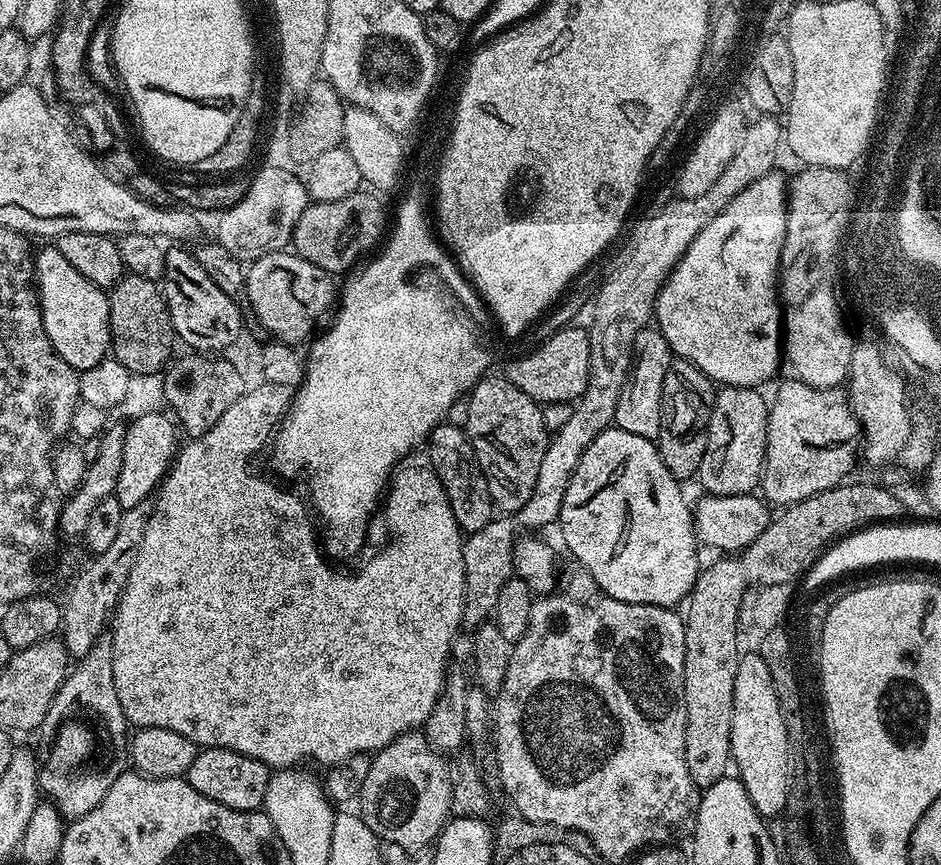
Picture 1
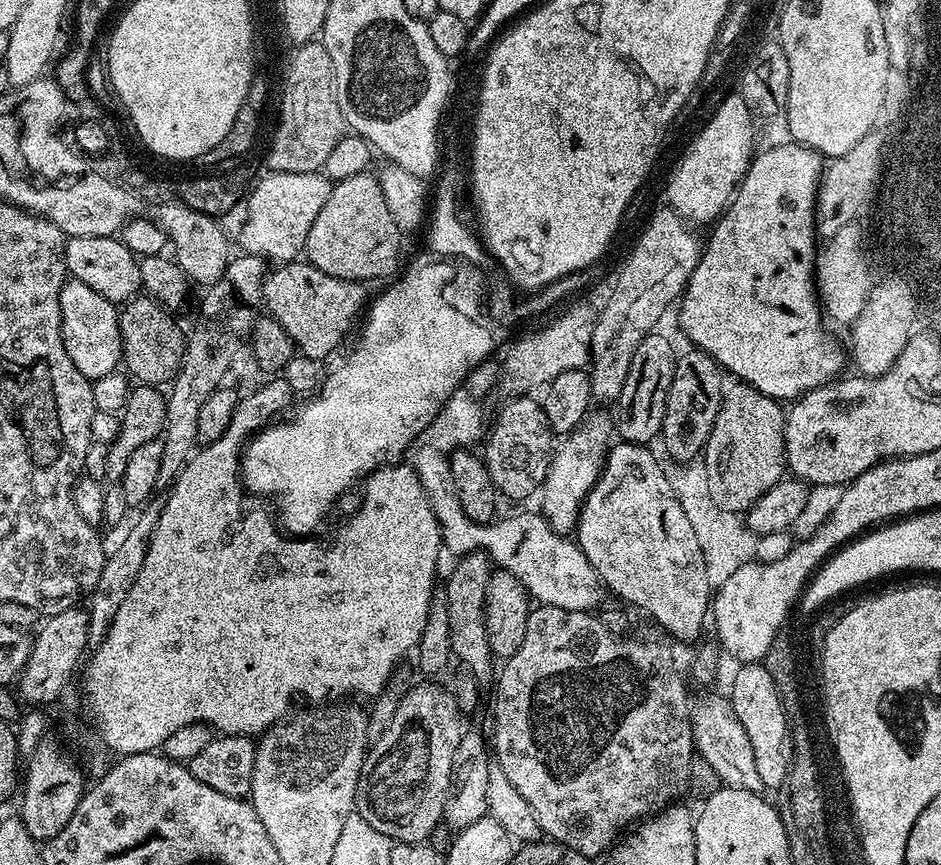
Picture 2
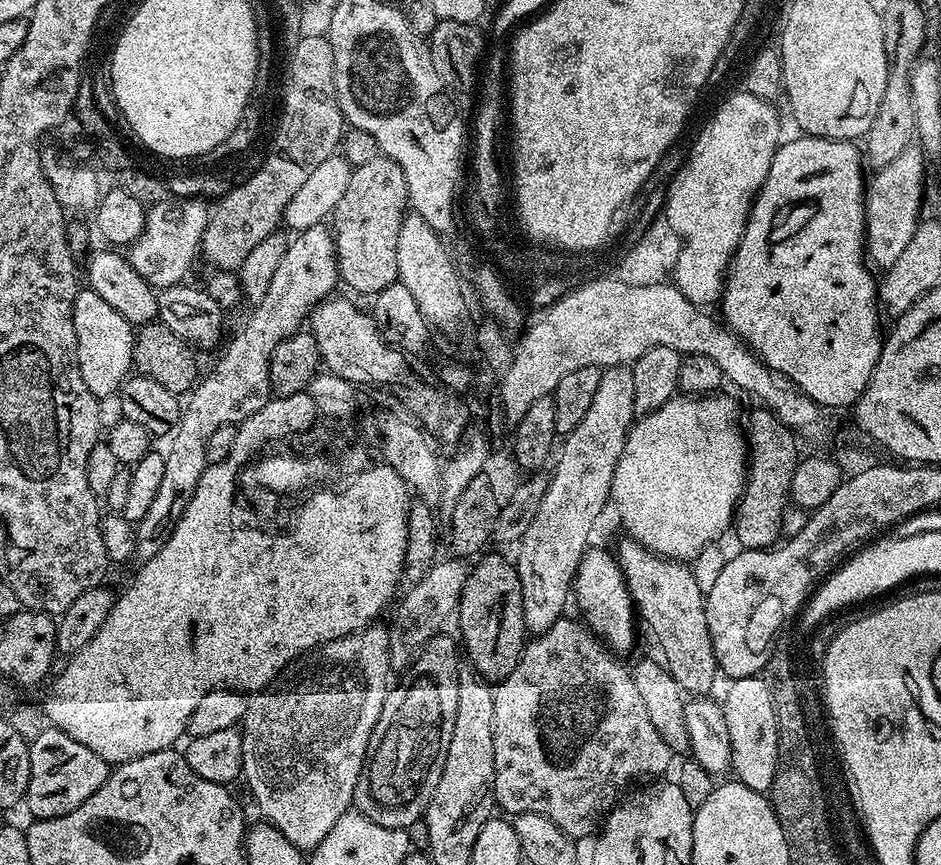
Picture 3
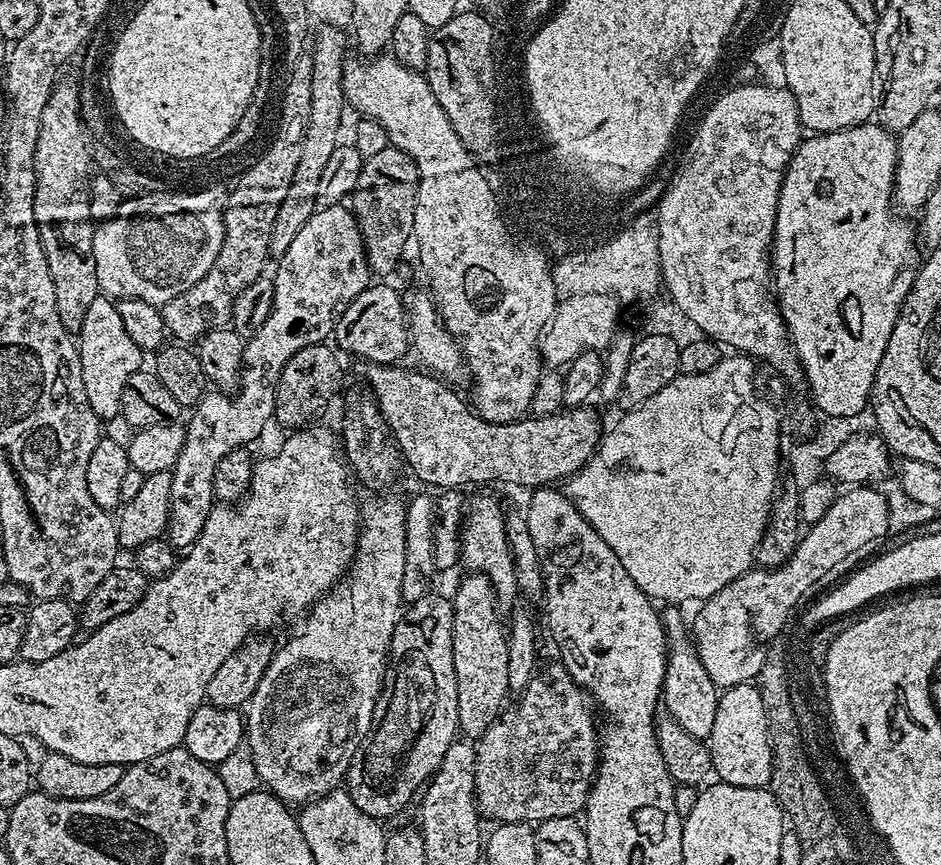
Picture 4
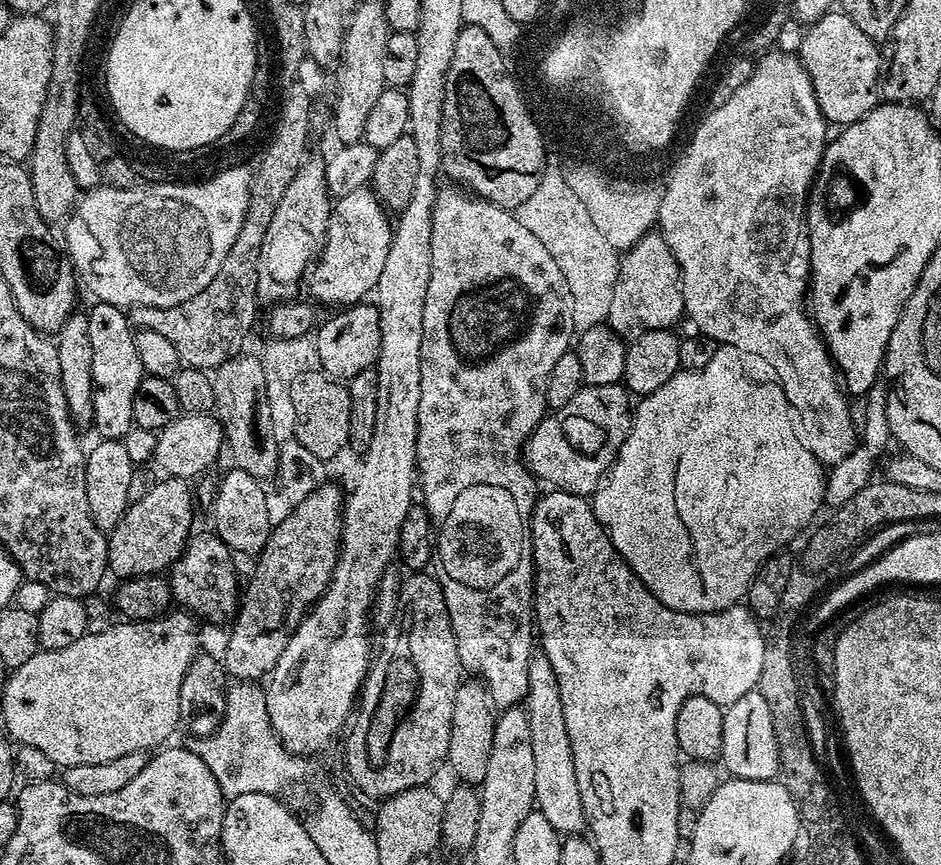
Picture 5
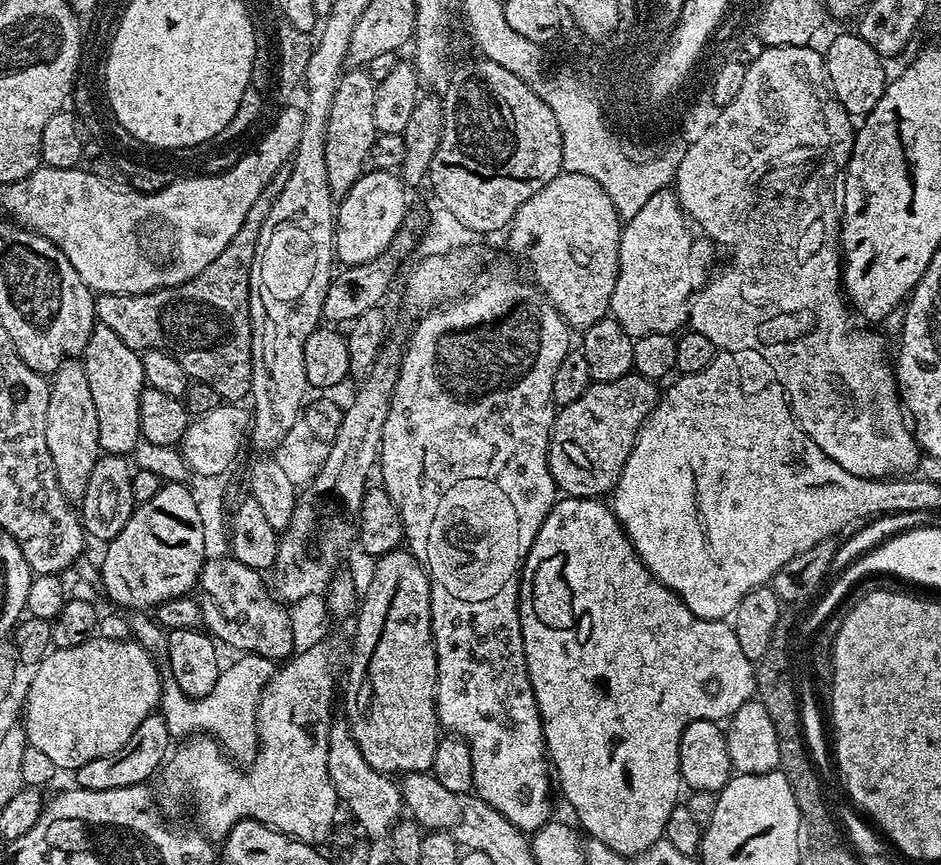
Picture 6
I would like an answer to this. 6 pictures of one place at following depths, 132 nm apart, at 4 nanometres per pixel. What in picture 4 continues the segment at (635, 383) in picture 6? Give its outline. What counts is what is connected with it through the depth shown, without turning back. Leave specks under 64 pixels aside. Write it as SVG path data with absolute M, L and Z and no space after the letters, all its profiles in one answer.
M369 363L365 367L364 376L368 379L365 381L376 396L382 418L400 449L407 471L409 468L422 483L433 484L437 490L463 489L464 484L488 484L491 480L501 480L504 484L513 484L516 488L528 488L527 490L556 486L584 467L600 445L602 427L600 428L599 418L591 412L591 407L568 408L549 416L521 418L510 424L491 424L476 415L469 401L464 401L452 389L455 387L451 383L424 370L411 372L402 367L399 363Z

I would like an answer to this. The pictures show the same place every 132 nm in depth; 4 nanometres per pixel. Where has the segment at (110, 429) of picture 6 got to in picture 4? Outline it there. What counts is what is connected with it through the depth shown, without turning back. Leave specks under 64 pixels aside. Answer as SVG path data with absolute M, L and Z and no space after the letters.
M101 295L86 310L86 319L78 333L78 347L82 362L82 386L86 386L86 402L90 410L99 416L101 421L120 415L122 390L130 374L141 371L142 353L130 334L126 334L126 325L122 323L115 303L109 297Z

